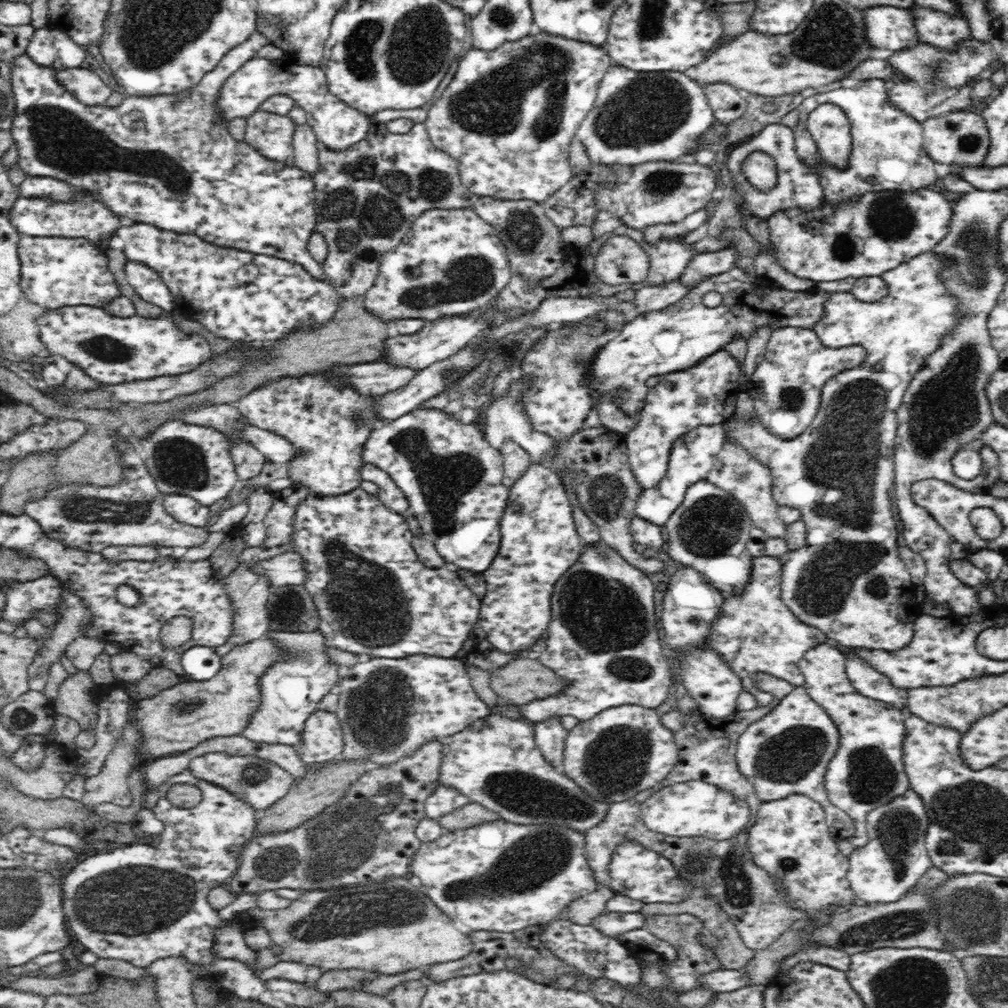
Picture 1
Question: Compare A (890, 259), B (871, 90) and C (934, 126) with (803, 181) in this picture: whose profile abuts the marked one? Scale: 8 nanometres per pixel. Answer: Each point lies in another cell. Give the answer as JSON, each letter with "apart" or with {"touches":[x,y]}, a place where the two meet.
{"A":{"touches":[797,208]},"B":{"touches":[807,165]},"C":"apart"}

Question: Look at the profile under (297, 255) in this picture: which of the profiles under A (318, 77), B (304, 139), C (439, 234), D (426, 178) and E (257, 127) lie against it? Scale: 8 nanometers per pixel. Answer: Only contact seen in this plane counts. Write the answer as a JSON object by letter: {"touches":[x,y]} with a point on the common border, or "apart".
{"A":{"touches":[220,89]},"B":{"touches":[302,169]},"C":"apart","D":{"touches":[315,201]},"E":{"touches":[265,157]}}

